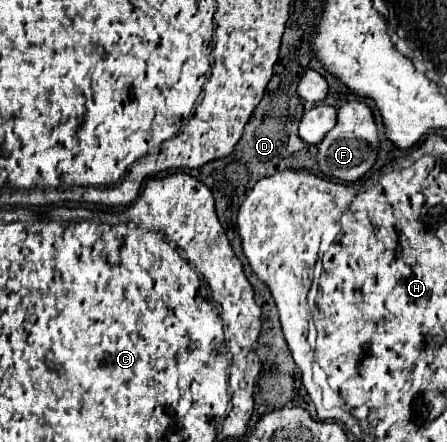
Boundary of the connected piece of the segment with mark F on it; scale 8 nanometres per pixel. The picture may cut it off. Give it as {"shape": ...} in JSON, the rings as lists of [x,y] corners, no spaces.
{"shape":[[[348,101],[338,109],[338,123],[336,127],[318,143],[318,163],[320,169],[328,177],[336,177],[340,181],[356,181],[360,179],[376,161],[380,151],[380,131],[374,121],[372,109],[364,101]]]}

